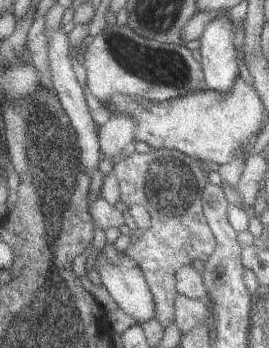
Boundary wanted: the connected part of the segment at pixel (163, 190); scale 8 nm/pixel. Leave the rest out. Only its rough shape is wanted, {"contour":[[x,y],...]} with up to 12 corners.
{"contour":[[168,148],[117,160],[121,200],[152,226],[124,254],[174,326],[178,272],[218,246],[210,174]]}

